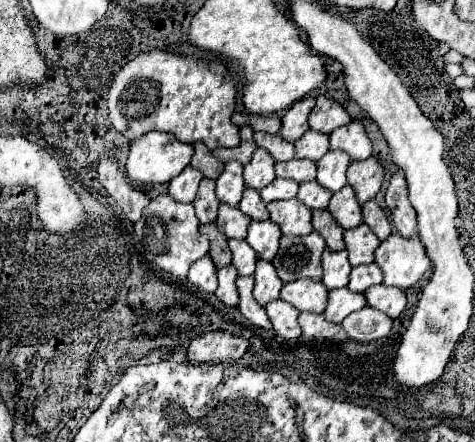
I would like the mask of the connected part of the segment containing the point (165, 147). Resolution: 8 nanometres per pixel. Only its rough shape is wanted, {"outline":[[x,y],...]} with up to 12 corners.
{"outline":[[167,132],[131,142],[127,176],[163,184],[191,162],[193,146]]}

